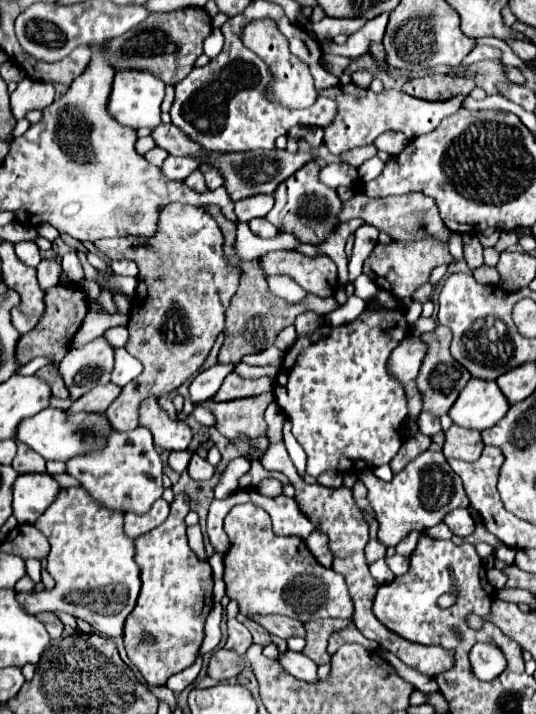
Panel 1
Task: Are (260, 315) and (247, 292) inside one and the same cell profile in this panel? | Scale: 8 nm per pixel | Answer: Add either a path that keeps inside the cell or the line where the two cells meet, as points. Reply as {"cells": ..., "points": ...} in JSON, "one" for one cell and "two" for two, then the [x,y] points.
{"cells":"one","points":[[257,301]]}

